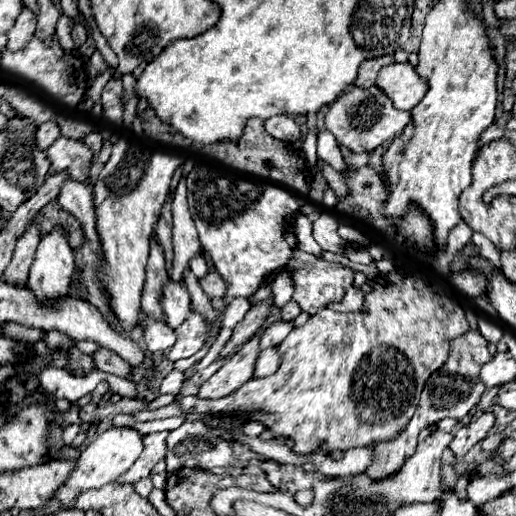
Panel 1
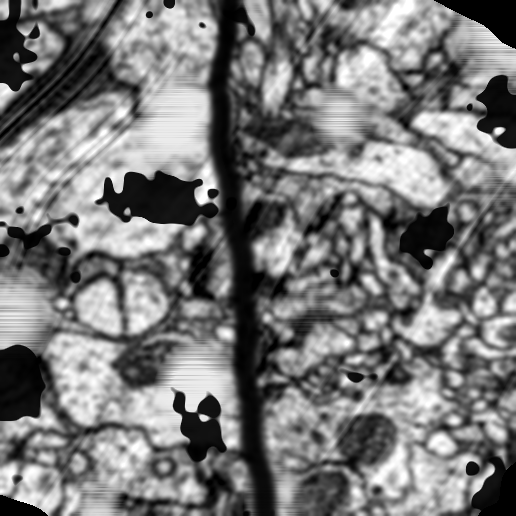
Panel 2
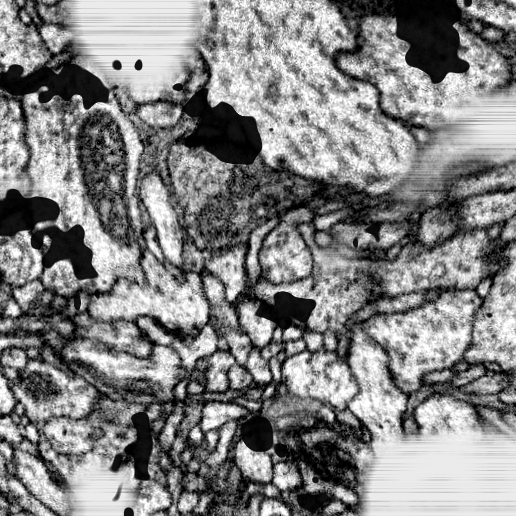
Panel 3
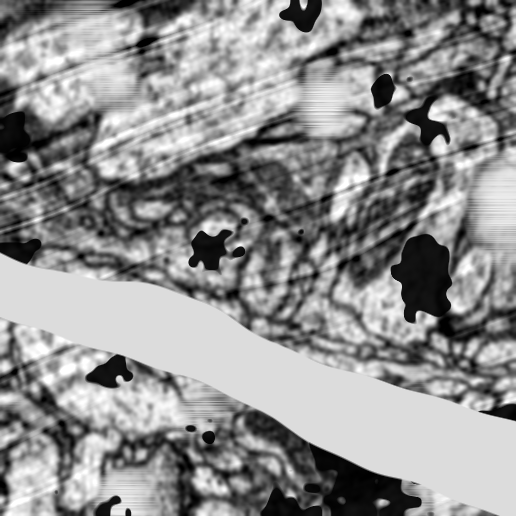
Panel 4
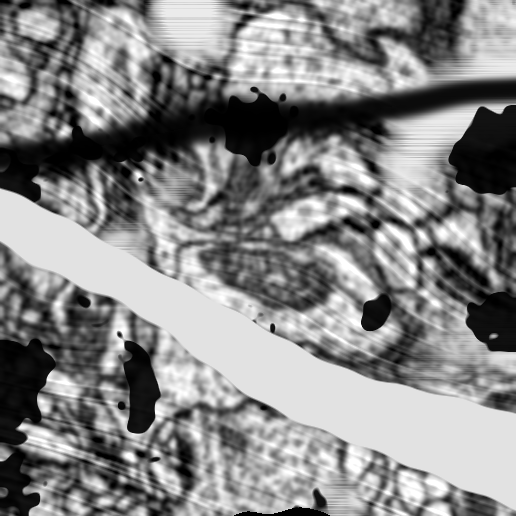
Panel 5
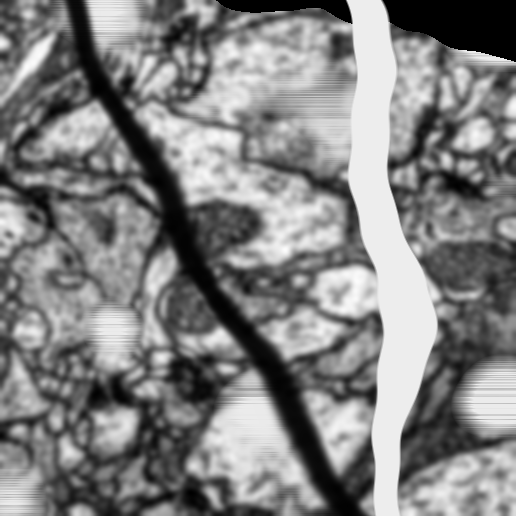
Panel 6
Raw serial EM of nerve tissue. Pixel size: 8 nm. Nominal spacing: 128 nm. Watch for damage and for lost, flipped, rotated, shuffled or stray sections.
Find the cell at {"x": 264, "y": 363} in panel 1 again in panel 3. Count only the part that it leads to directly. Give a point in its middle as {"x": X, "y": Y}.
{"x": 211, "y": 438}

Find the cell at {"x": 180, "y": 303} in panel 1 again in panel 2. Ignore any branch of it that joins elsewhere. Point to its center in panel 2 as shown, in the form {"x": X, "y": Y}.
{"x": 351, "y": 219}

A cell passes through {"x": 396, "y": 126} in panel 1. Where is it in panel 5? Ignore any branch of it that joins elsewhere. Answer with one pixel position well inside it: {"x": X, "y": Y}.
{"x": 338, "y": 163}

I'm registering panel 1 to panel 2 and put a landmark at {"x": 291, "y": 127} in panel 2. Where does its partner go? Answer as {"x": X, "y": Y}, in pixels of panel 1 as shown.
{"x": 123, "y": 158}

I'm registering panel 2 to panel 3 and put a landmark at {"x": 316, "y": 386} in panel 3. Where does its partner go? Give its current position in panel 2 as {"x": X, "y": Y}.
{"x": 394, "y": 229}

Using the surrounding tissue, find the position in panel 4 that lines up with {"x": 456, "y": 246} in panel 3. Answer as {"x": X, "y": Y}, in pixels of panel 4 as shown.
{"x": 52, "y": 211}

